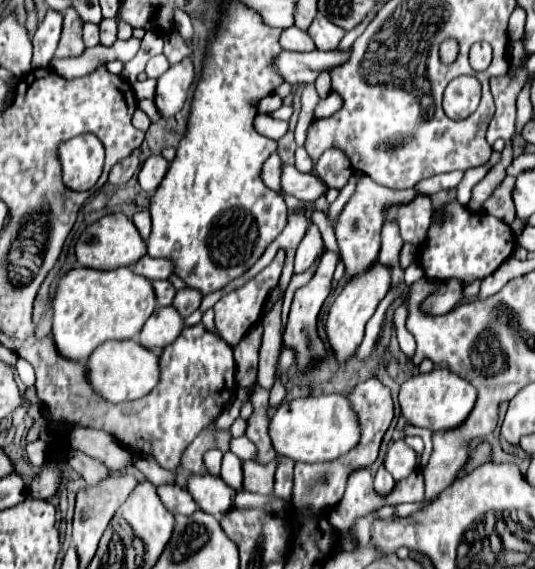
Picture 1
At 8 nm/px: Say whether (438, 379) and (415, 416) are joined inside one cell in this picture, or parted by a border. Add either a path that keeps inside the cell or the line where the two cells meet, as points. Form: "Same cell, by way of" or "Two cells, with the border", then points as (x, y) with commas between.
Same cell, by way of (423, 398)

